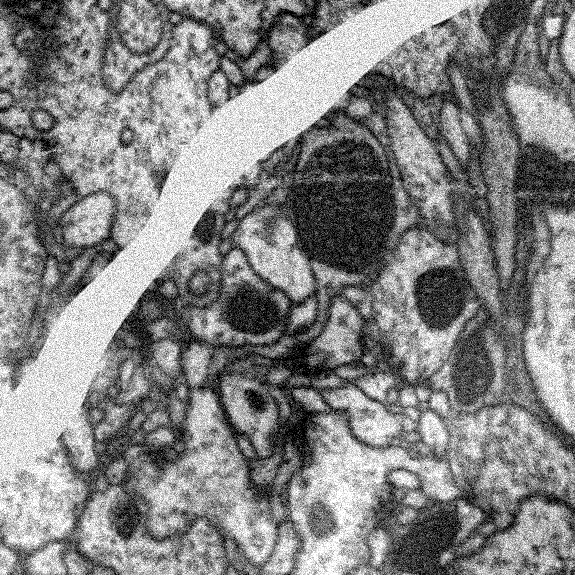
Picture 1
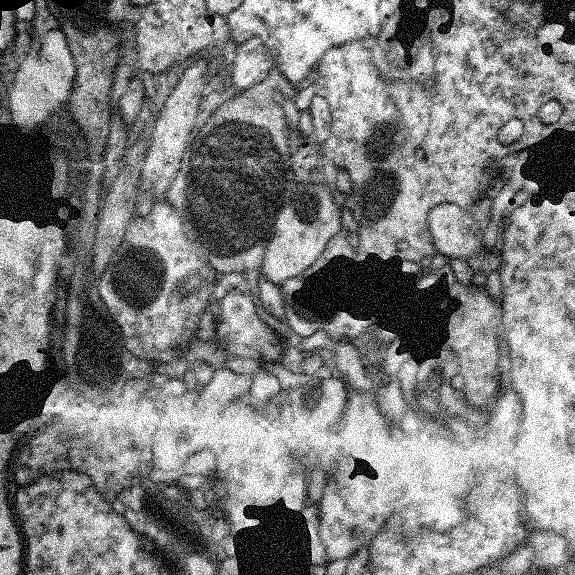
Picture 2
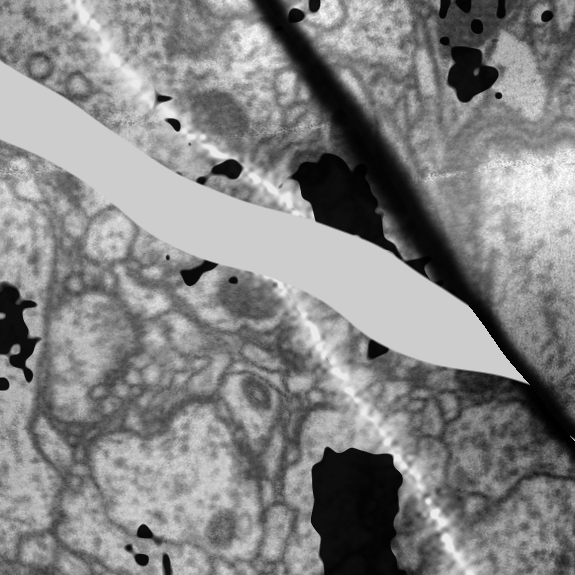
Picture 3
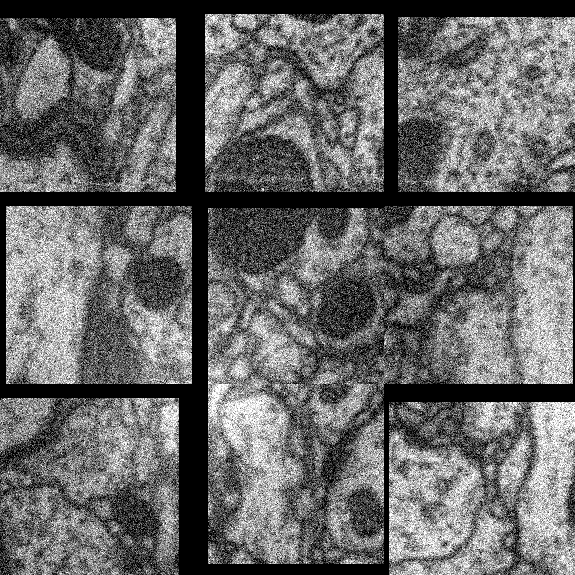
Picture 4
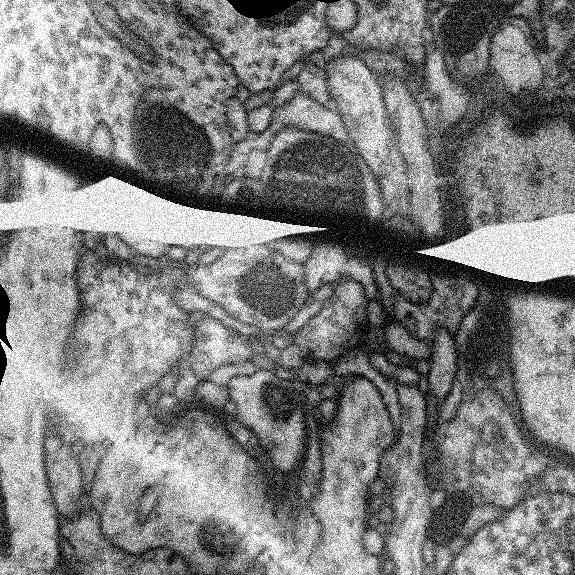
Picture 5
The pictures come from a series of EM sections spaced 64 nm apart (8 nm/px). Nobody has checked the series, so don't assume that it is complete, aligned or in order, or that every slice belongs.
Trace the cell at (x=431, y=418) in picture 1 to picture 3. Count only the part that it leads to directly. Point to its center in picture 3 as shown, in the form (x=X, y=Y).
(x=432, y=426)

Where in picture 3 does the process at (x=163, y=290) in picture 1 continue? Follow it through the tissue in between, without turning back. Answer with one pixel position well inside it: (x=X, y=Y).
(x=155, y=273)

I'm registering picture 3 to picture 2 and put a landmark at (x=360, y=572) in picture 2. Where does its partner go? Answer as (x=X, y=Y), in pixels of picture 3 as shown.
(x=219, y=572)

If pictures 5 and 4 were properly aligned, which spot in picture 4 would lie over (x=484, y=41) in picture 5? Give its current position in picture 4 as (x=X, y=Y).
(x=79, y=53)

